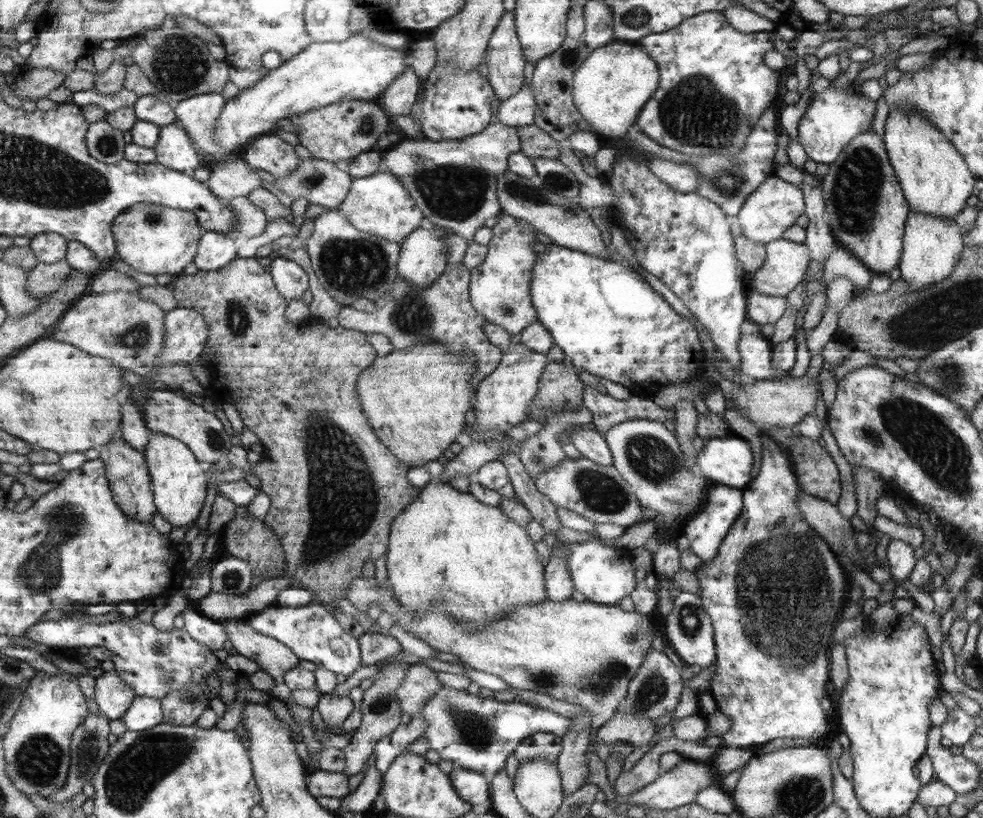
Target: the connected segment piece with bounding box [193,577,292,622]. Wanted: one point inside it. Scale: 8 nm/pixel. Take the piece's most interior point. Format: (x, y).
(217, 606)

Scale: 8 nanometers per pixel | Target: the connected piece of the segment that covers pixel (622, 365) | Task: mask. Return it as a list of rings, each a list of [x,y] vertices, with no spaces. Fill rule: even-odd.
[[[554,243],[536,261],[531,278],[531,301],[538,311],[538,321],[548,329],[554,344],[560,346],[570,364],[598,378],[617,382],[635,395],[652,395],[673,382],[690,380],[690,376],[694,377],[704,364],[705,352],[694,325],[654,292],[640,273],[628,264]]]

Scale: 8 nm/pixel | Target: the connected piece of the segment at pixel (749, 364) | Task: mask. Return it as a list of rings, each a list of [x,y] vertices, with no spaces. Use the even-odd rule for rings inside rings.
[[[741,334],[739,355],[742,358],[742,365],[739,366],[739,371],[756,380],[780,378],[789,374],[784,370],[780,374],[774,369],[773,354],[774,346],[769,338],[758,334]]]

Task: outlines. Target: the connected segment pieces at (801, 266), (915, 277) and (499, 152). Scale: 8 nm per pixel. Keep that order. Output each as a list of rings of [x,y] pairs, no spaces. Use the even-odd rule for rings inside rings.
[[[778,239],[765,245],[766,260],[760,270],[750,275],[750,289],[756,292],[774,296],[787,296],[804,280],[804,272],[810,264],[811,252],[804,243],[792,242],[788,239]]]
[[[912,209],[903,234],[903,252],[899,262],[901,277],[912,290],[944,281],[951,276],[964,247],[963,230],[954,219],[937,217]]]
[[[392,119],[390,132],[399,136],[399,142],[383,150],[382,170],[395,174],[403,182],[416,206],[426,215],[427,224],[450,229],[470,242],[488,218],[502,211],[496,197],[497,176],[508,169],[508,155],[521,152],[518,129],[498,121],[460,141],[410,140]]]

